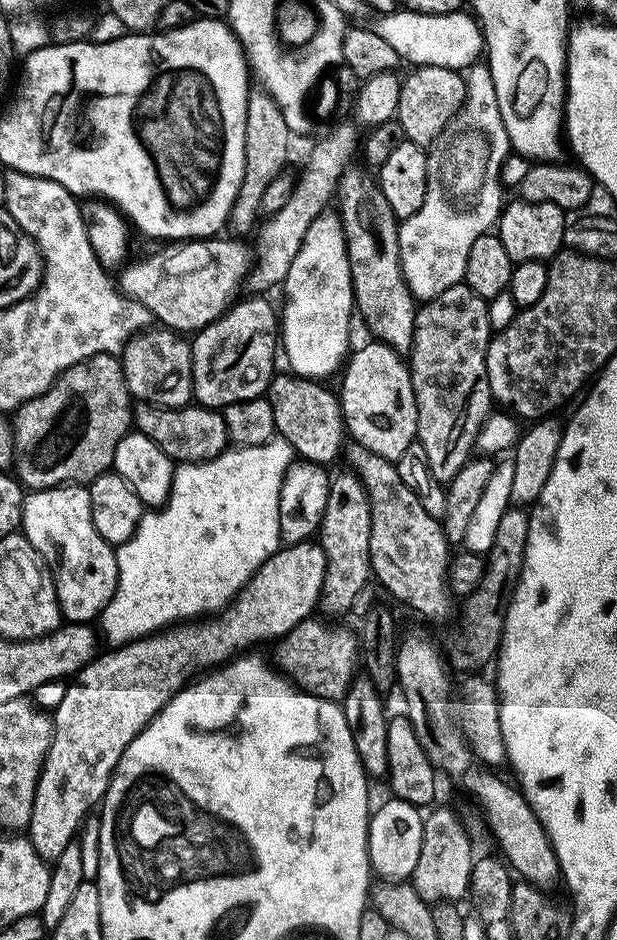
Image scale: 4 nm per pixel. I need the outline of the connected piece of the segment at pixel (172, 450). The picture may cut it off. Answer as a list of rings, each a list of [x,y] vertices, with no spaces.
[[[140,402],[132,413],[135,431],[141,432],[158,450],[162,450],[174,462],[202,464],[220,456],[229,447],[230,441],[223,411],[203,406],[187,408],[161,408],[159,404]]]

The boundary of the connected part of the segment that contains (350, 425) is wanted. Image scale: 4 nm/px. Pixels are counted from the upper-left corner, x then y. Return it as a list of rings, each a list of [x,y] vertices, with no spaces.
[[[364,344],[347,357],[348,369],[338,387],[340,411],[344,414],[347,435],[366,450],[396,461],[416,440],[418,410],[414,398],[412,373],[405,357],[387,344]]]

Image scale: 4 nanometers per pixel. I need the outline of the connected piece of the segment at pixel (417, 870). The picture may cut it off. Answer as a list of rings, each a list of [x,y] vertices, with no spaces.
[[[433,807],[429,816],[423,817],[422,850],[414,866],[410,883],[421,899],[429,902],[451,900],[460,902],[469,895],[472,882],[474,853],[472,839],[468,836],[465,821],[460,821],[448,808]]]

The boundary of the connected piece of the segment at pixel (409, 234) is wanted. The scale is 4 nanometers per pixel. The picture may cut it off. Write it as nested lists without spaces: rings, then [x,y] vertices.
[[[484,62],[474,63],[463,73],[463,78],[466,86],[464,105],[426,148],[426,198],[422,198],[418,214],[399,225],[400,265],[404,271],[404,281],[407,282],[412,295],[420,302],[432,300],[442,294],[442,290],[463,281],[470,246],[474,246],[479,236],[493,231],[502,211],[502,180],[497,173],[501,171],[501,162],[507,160],[510,155],[510,141],[504,119],[498,110],[494,78]]]

